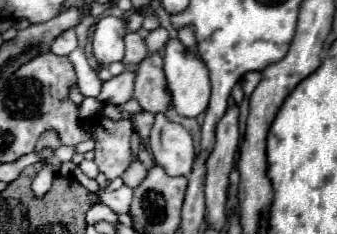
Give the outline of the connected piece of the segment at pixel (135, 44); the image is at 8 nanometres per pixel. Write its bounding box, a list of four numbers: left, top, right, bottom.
[122,32,148,66]

